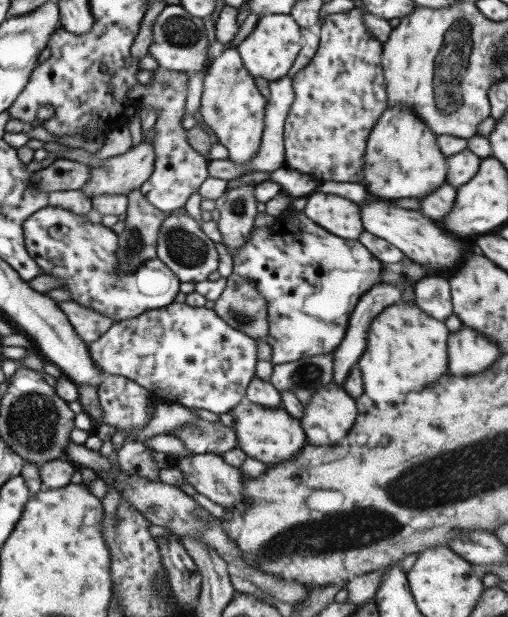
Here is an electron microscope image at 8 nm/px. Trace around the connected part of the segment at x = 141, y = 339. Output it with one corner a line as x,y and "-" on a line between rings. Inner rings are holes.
172,302
161,309
152,309
139,317
118,321
96,341
89,342
90,357
108,375
122,375
147,389
150,394
170,404
182,404
187,408
206,409
222,415
245,400
248,384
255,377
257,339
248,337
218,317
213,309
192,307
186,302

